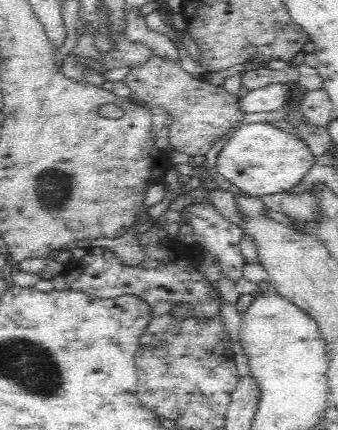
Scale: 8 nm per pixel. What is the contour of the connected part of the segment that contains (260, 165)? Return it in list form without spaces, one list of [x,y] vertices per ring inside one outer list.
[[[269,123],[241,124],[220,149],[215,170],[230,183],[234,183],[243,193],[261,198],[265,195],[288,192],[298,185],[316,157],[306,142]]]

